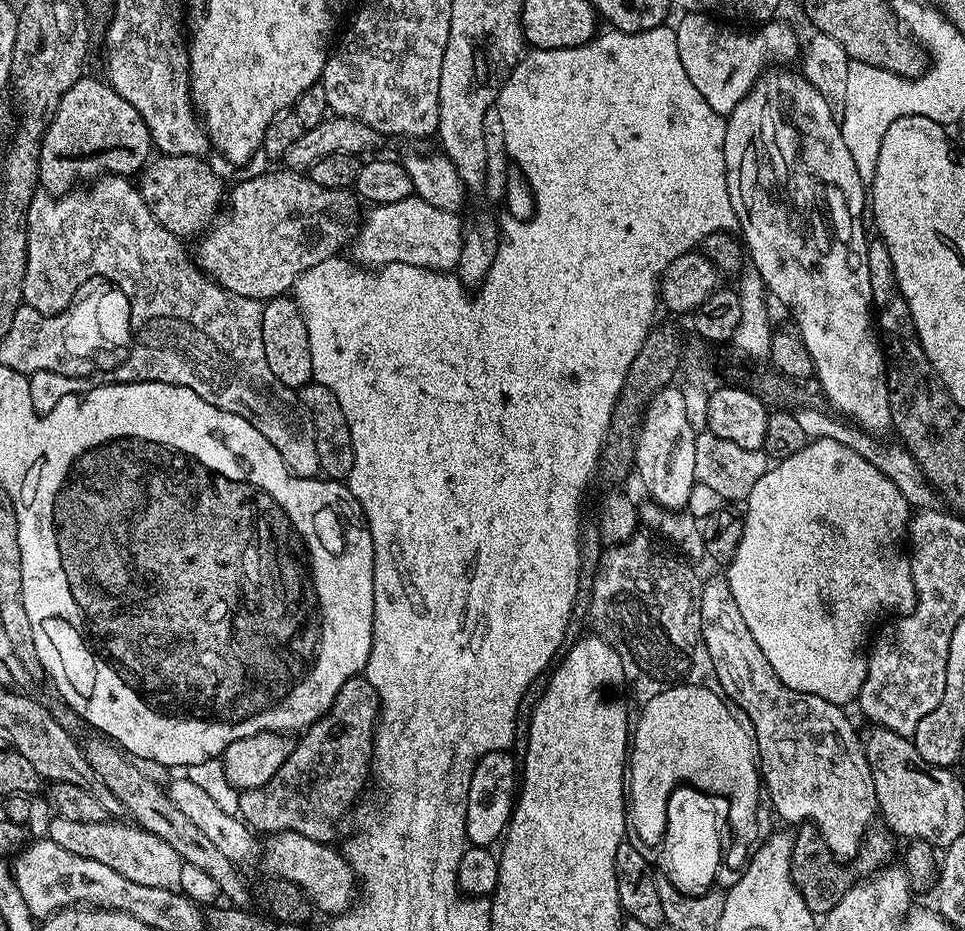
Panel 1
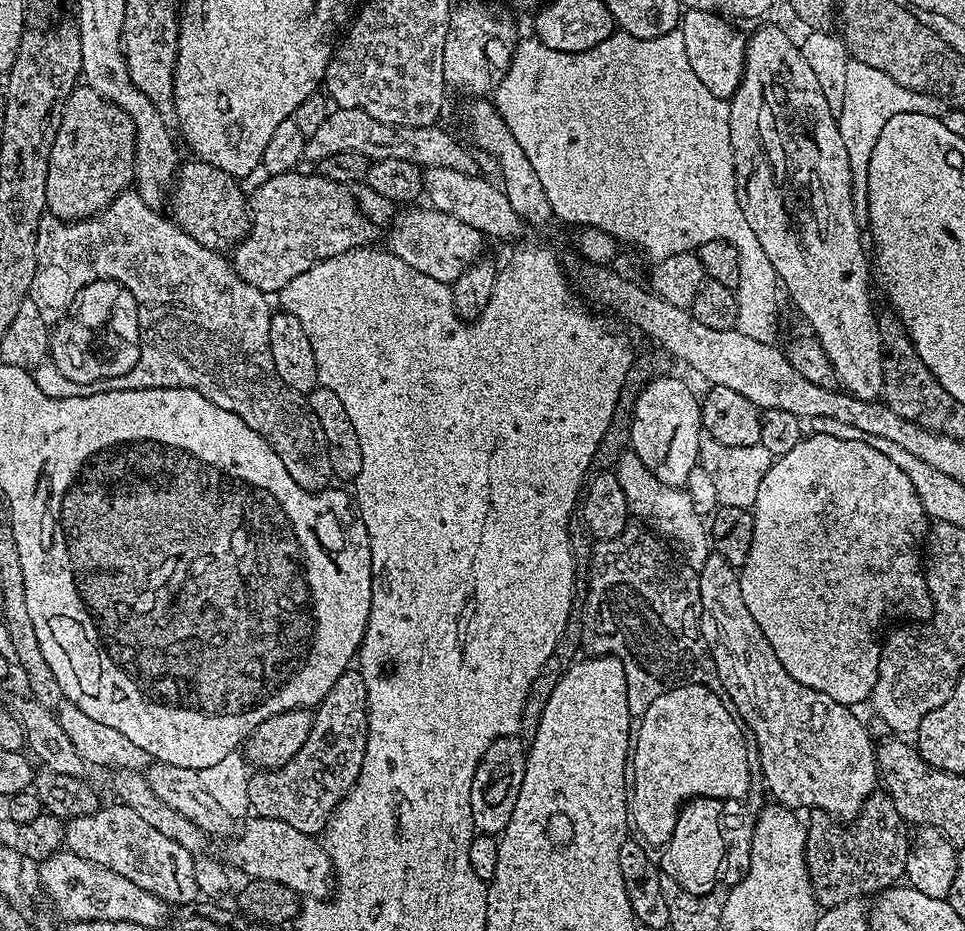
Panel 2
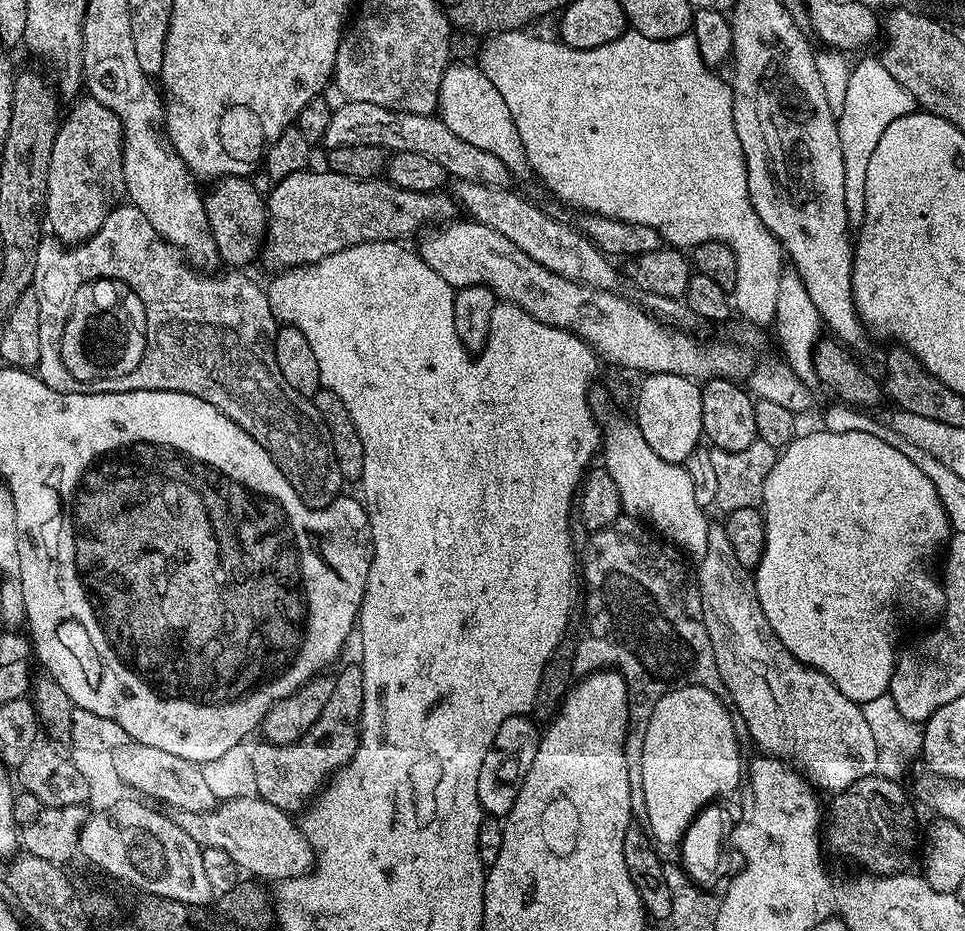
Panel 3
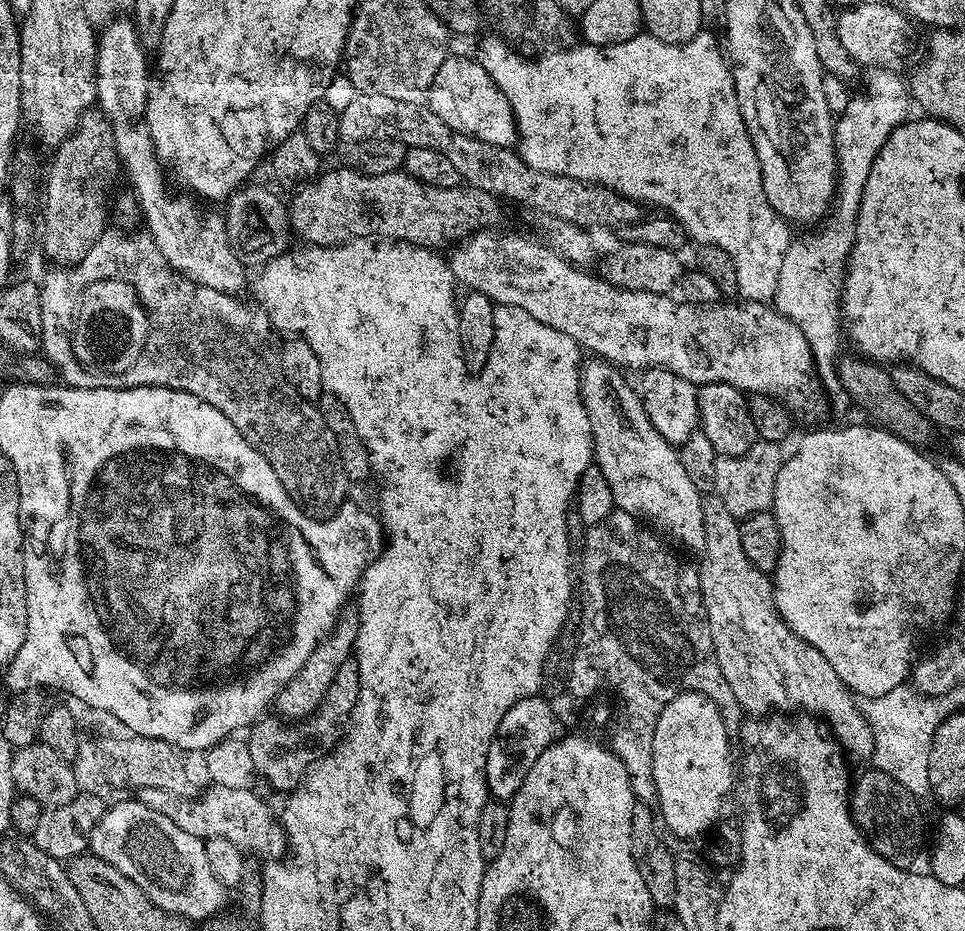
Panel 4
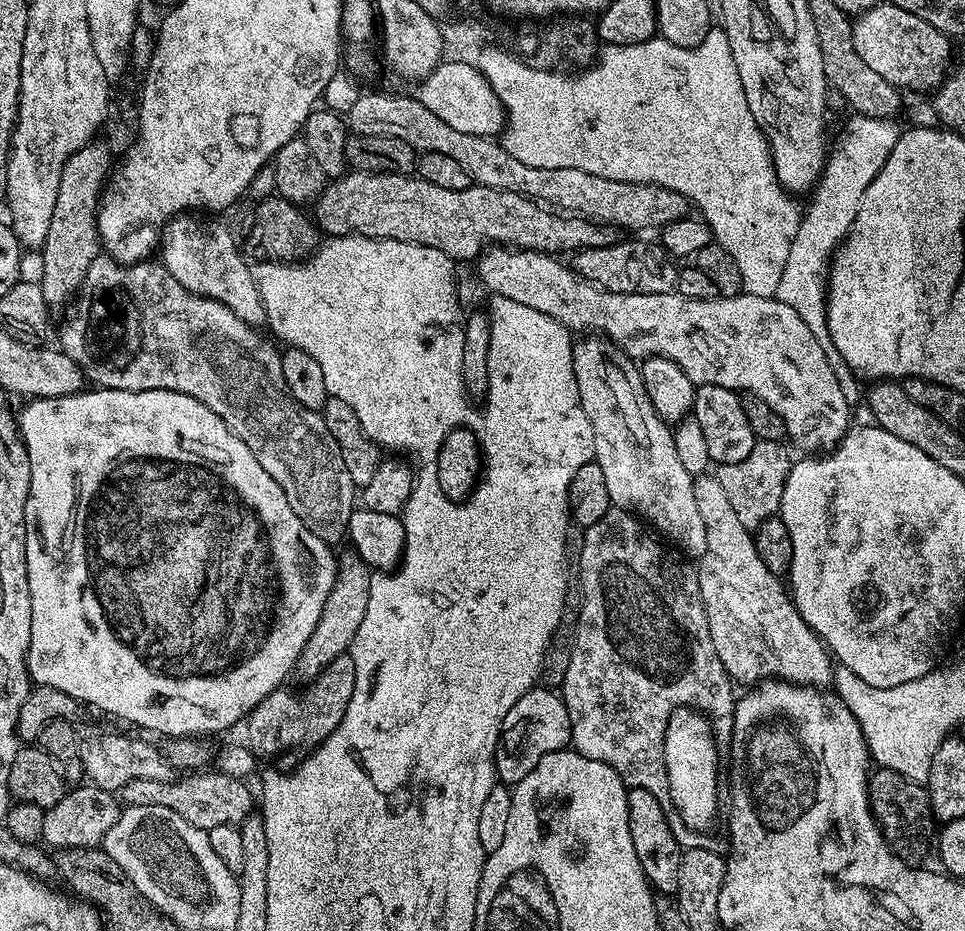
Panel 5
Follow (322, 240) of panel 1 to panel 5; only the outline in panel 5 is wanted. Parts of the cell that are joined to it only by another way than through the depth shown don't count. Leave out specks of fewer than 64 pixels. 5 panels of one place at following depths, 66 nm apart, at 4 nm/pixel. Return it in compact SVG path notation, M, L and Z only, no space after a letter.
M345 171L343 176L325 183L324 192L314 201L315 208L315 223L319 231L328 232L324 234L329 237L369 236L375 240L409 240L422 246L434 246L434 250L442 250L442 254L446 254L453 262L475 261L481 252L493 246L525 248L531 252L549 254L572 254L585 248L605 248L614 240L611 227L601 226L582 216L553 210L522 194L494 190L481 184L473 184L466 190L442 190L442 186L433 186L415 174L398 172Z

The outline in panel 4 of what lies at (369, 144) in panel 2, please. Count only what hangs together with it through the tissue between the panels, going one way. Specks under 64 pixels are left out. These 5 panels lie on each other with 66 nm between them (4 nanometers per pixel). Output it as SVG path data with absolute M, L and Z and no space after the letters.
M356 94L353 97L345 108L339 109L341 141L397 140L404 144L405 149L438 150L438 154L450 158L450 163L458 170L461 181L467 187L489 192L504 202L513 200L516 204L525 204L533 208L533 213L545 212L554 218L562 218L562 222L574 222L580 228L615 229L641 219L642 208L635 200L628 200L611 188L598 184L587 184L569 176L534 170L521 158L519 151L452 132L427 106L397 102L394 98L385 98L379 94Z

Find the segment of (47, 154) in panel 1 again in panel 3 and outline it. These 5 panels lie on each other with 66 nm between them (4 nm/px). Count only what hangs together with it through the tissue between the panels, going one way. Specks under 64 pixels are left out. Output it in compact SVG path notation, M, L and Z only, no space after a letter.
M91 98L83 99L77 99L75 101L77 104L69 112L67 109L66 115L56 129L54 150L50 154L48 197L44 203L46 224L47 227L48 224L52 227L51 235L65 246L81 244L83 240L92 237L126 196L122 174L122 150L124 149L122 122L118 122L114 110L106 110L102 102Z

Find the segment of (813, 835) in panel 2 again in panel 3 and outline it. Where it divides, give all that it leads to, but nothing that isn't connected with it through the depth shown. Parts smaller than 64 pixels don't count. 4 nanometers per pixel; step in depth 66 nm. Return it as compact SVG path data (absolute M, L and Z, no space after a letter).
M873 774L870 776L867 776L866 778L862 778L858 782L854 784L854 786L847 789L847 791L839 793L835 797L836 800L832 804L832 821L827 821L826 824L826 840L828 843L828 840L830 843L833 844L834 847L837 848L838 851L841 852L844 856L853 856L854 859L857 860L860 864L865 864L867 871L869 873L875 874L877 876L890 876L893 874L900 874L903 873L905 870L911 869L908 868L912 864L912 851L916 848L916 812L914 809L912 809L913 801L910 799L908 801L908 796L906 793L904 793L903 783L897 782L895 780L887 780L882 775L879 774Z

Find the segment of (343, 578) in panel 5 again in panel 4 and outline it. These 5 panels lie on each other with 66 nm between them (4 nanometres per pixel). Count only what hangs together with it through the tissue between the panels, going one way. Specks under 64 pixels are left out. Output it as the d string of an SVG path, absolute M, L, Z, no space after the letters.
M348 606L340 613L332 631L324 637L319 646L302 662L302 670L290 678L286 687L276 695L274 708L285 721L299 722L306 720L308 715L326 698L326 690L330 690L330 682L334 682L334 677L338 674L342 662L353 659L358 630L360 629L360 614L355 607Z

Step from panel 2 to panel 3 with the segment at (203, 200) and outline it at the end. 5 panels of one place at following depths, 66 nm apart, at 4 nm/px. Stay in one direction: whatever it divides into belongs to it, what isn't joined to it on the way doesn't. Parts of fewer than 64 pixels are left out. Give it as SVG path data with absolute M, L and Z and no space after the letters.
M226 176L215 181L216 184L206 192L204 209L208 228L216 243L220 259L228 266L244 266L259 257L268 231L268 205L265 197L251 184L251 179L243 176Z

